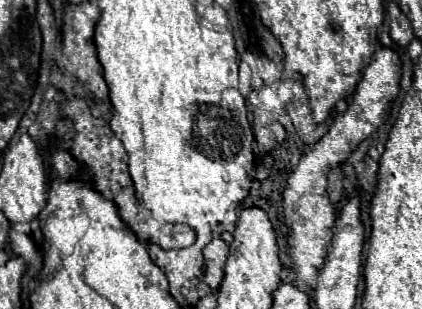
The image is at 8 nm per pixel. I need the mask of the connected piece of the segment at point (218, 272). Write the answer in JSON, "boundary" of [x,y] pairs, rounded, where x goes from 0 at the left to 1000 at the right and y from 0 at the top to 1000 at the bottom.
{"boundary":[[[507,770],[488,803],[483,803],[483,906],[488,919],[512,939],[526,913],[531,893],[531,848],[540,822],[540,790],[526,783],[521,770]]]}

